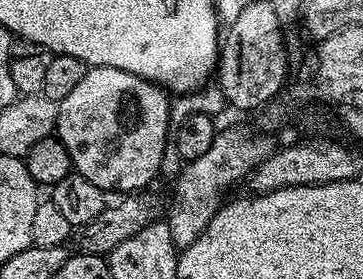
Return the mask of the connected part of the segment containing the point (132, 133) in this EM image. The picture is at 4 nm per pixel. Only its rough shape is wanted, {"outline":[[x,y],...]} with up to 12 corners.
{"outline":[[92,66],[58,103],[71,167],[142,192],[168,154],[162,87]]}

